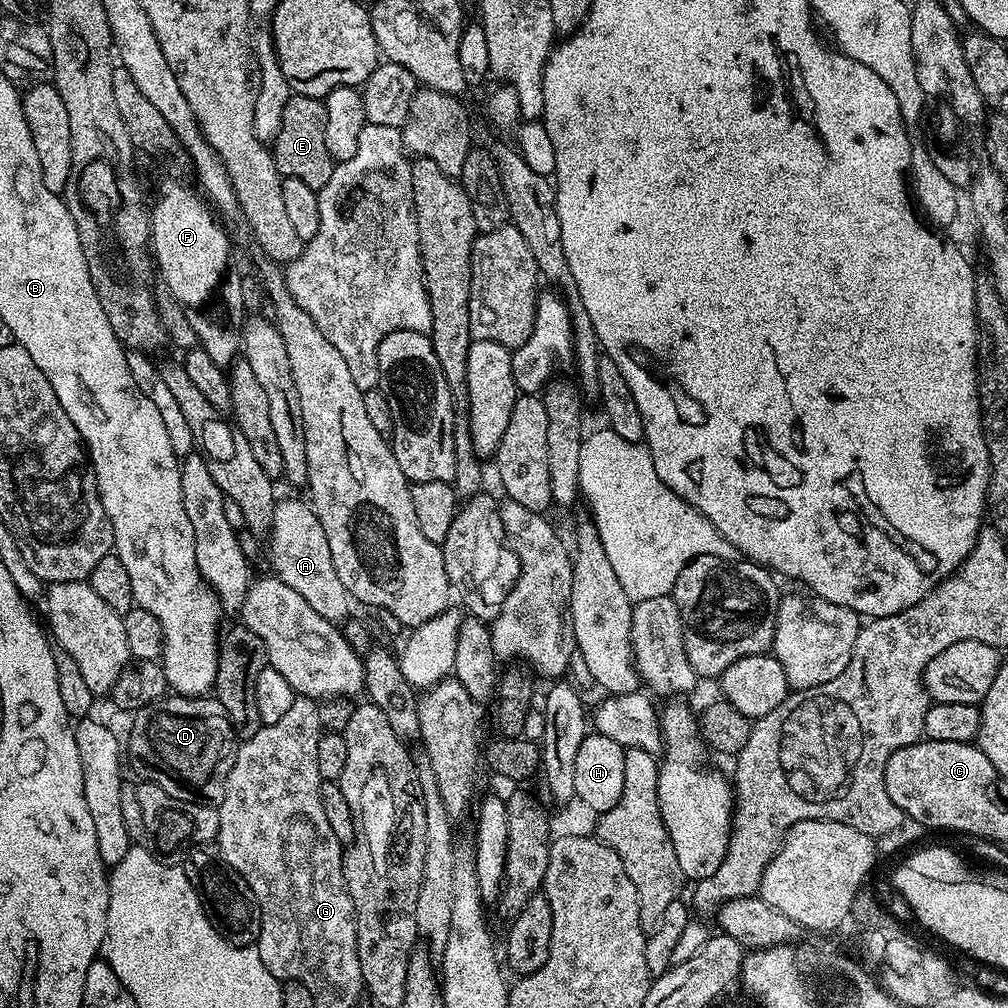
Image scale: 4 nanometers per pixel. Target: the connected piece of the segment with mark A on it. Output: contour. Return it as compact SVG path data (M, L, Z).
M300 500L277 501L276 508L272 511L268 538L273 573L301 594L318 614L332 623L343 621L349 615L350 597L338 578L326 532L311 505Z

